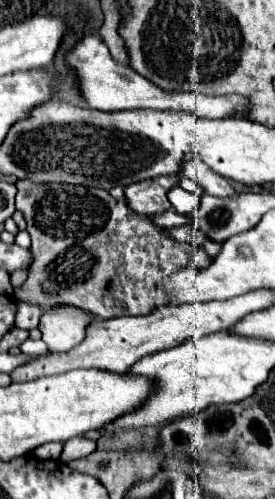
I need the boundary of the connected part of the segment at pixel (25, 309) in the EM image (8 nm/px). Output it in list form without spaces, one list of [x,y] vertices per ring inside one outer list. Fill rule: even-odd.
[[[16,300],[18,304],[18,310],[16,310],[16,328],[22,328],[22,330],[32,330],[38,326],[40,322],[40,314],[42,310],[36,306],[36,304],[28,304],[28,302],[22,302],[22,300]]]

